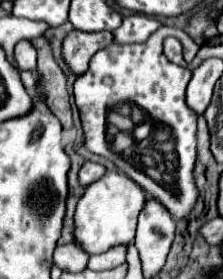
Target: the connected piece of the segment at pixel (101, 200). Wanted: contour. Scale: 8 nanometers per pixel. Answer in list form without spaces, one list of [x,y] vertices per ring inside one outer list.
[[[107,173],[99,181],[91,183],[75,209],[75,243],[79,243],[89,255],[105,253],[115,245],[129,243],[135,237],[137,215],[143,209],[145,199],[147,195],[143,195],[141,187],[123,173]]]

